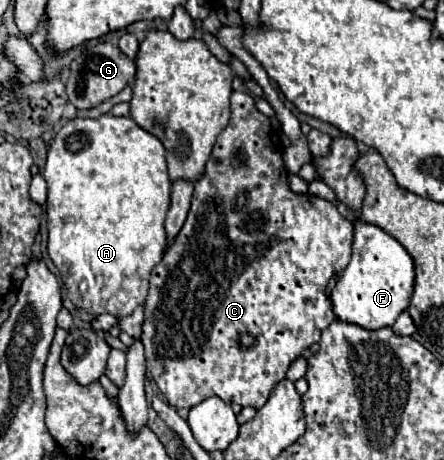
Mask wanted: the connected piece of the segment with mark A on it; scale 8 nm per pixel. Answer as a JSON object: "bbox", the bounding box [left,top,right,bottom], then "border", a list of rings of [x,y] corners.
{"bbox":[44,114,170,318],"border":[[[102,114],[100,118],[74,118],[68,120],[60,132],[54,136],[48,148],[48,160],[44,168],[44,178],[48,182],[48,200],[46,200],[46,212],[48,212],[48,254],[56,268],[60,270],[60,278],[68,290],[68,298],[76,308],[84,308],[88,314],[98,316],[98,314],[112,314],[116,318],[128,316],[134,312],[136,306],[144,304],[146,294],[148,294],[148,280],[154,270],[154,266],[162,260],[164,250],[168,246],[166,242],[166,230],[164,230],[164,220],[166,212],[170,208],[170,178],[168,178],[168,168],[166,168],[166,150],[162,142],[142,130],[132,118],[116,118],[110,114]]]}

